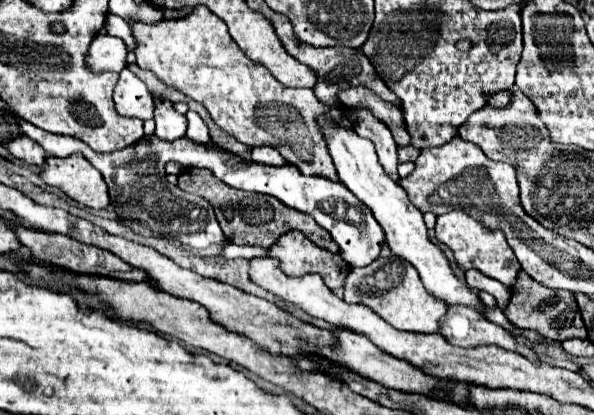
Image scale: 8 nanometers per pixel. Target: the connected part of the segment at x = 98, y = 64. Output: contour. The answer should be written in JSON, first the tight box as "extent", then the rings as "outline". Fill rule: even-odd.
{"extent":[85,34,127,74],"outline":[[[99,34],[87,52],[85,68],[101,74],[101,72],[121,72],[127,66],[127,46],[121,38]]]}

